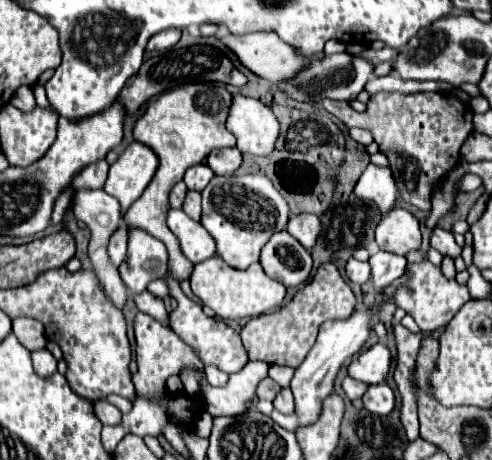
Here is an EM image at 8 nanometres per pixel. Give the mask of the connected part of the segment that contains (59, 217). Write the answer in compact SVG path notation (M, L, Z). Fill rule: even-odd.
M70 185L65 192L63 192L56 200L51 220L53 223L58 224L61 223L66 215L68 207L71 202L71 198L74 192L74 188Z

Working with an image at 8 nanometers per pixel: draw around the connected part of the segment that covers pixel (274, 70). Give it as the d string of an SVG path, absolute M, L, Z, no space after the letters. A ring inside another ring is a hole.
M254 32L244 36L228 34L220 40L248 70L270 82L292 78L308 62L308 58L294 54L288 44L270 32Z

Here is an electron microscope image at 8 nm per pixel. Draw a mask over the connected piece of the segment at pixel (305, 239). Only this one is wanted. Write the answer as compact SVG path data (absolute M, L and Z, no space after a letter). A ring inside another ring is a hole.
M296 214L288 218L286 230L304 246L312 248L320 234L320 218L316 214Z

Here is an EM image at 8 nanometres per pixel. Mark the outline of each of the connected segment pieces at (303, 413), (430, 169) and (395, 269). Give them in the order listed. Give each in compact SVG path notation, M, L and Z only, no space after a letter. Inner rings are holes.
M376 306L372 310L354 310L354 314L348 320L328 320L328 322L324 322L320 326L320 334L318 334L316 344L312 346L312 350L308 352L304 362L296 368L294 378L290 382L290 390L294 394L296 412L286 416L286 414L280 414L278 410L274 410L272 412L272 420L278 426L294 432L300 426L308 426L308 424L316 422L316 418L320 416L320 410L322 410L322 400L332 392L334 378L336 378L340 366L344 362L352 360L360 352L360 348L368 340L368 334L370 334L374 322L378 322Z
M378 92L366 102L364 112L354 112L346 102L322 100L324 108L336 116L346 128L364 128L378 144L378 152L388 158L390 170L396 174L400 198L420 210L430 212L434 186L446 178L460 162L460 146L472 132L472 108L454 94L442 92Z
M378 250L370 256L370 268L372 268L372 286L376 290L376 298L384 296L384 288L394 282L394 278L400 278L406 268L406 258L396 256L390 252Z

